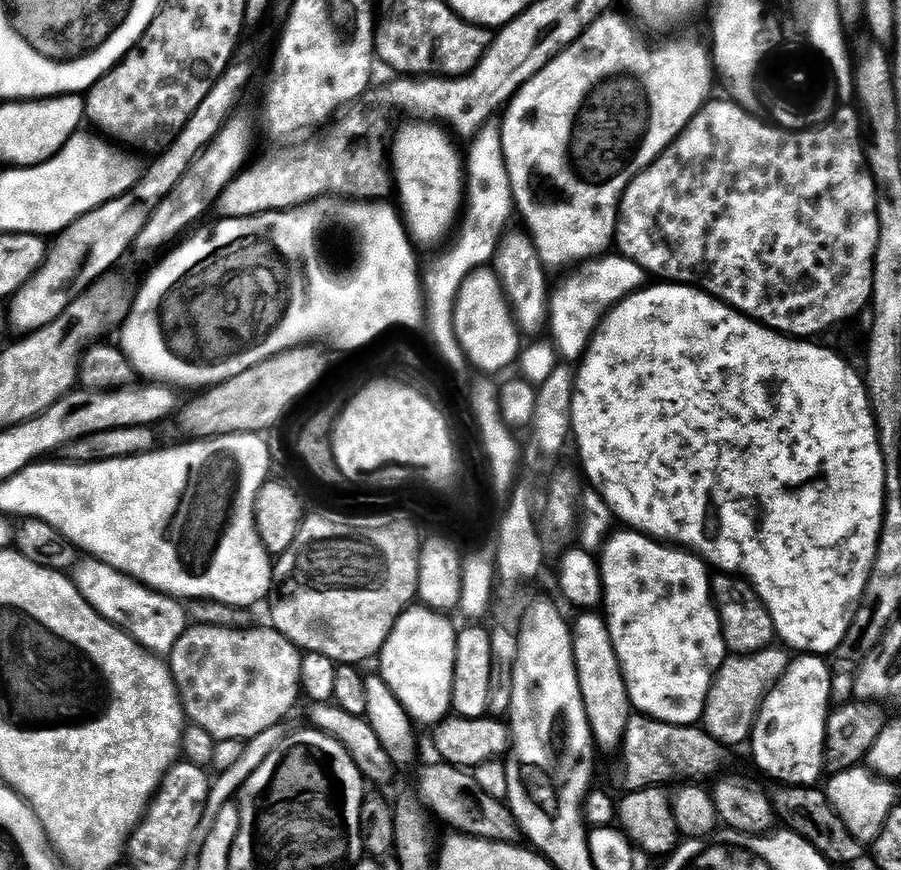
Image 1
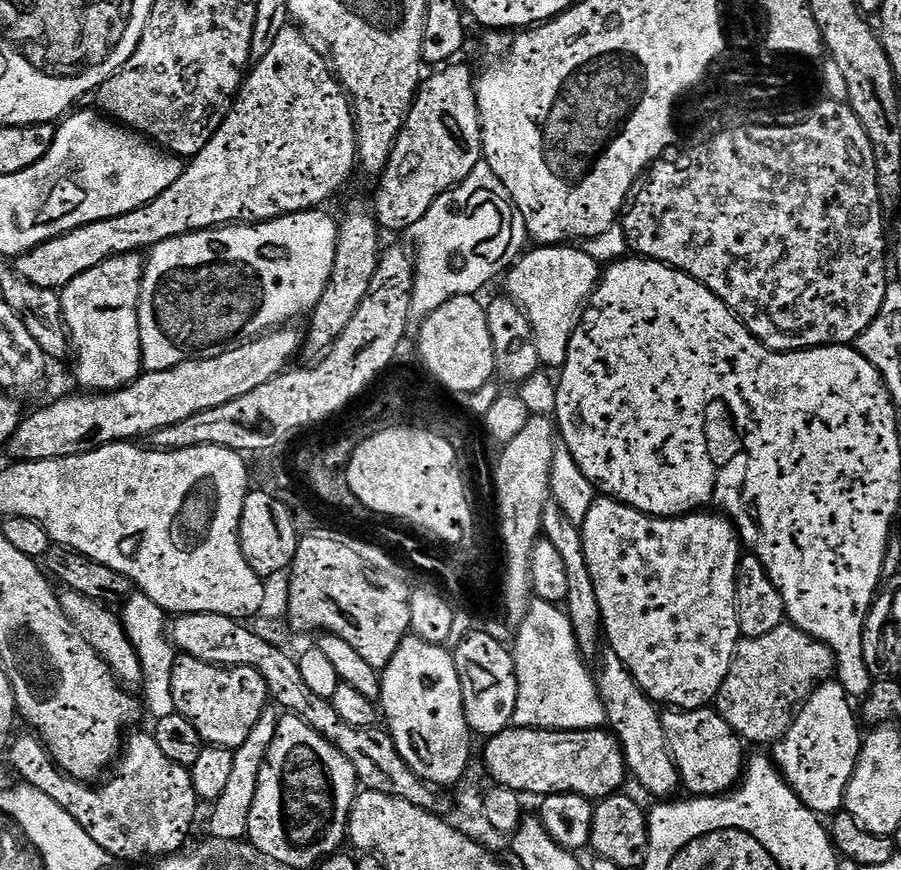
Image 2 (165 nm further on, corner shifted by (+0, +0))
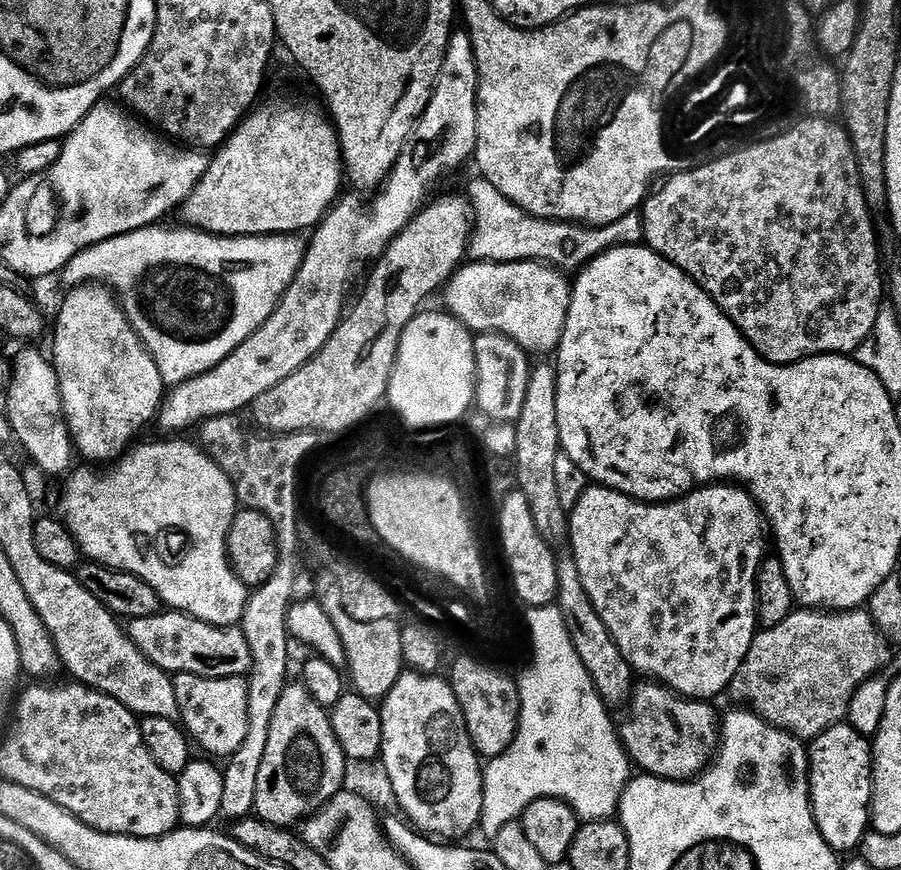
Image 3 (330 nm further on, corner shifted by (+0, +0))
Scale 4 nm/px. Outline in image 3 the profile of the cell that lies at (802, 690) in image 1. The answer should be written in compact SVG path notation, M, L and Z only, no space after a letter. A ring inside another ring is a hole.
M835 724L810 744L812 812L822 838L832 851L843 854L859 849L870 831L874 779L869 737L858 734L851 724Z

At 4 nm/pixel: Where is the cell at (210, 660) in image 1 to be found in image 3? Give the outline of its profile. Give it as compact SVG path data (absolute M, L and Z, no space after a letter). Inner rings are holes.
M175 673L172 676L174 698L180 711L178 720L184 730L205 748L211 757L230 758L242 746L250 726L250 698L245 677L206 678L198 674Z

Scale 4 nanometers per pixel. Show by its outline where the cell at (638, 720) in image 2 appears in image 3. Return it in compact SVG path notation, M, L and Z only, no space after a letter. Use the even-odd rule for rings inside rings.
M564 554L556 561L558 570L558 590L556 591L556 604L559 607L562 618L566 622L566 630L574 642L574 650L578 650L578 658L586 666L598 694L605 701L612 702L621 696L626 698L634 690L634 673L626 662L622 650L614 642L610 630L606 630L606 622L594 610L594 602L590 602L590 594L586 594L586 586L582 586L582 574L578 574L578 562L571 554Z

